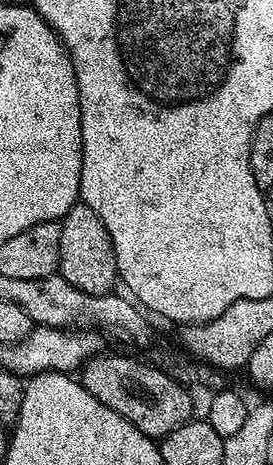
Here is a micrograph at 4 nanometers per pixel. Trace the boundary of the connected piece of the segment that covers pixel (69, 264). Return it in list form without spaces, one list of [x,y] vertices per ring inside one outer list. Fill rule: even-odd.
[[[81,202],[73,204],[68,214],[62,217],[60,230],[60,262],[58,272],[76,290],[84,290],[84,294],[104,296],[115,291],[114,284],[119,283],[116,254],[112,246],[112,238],[100,222],[96,210],[92,210]]]

